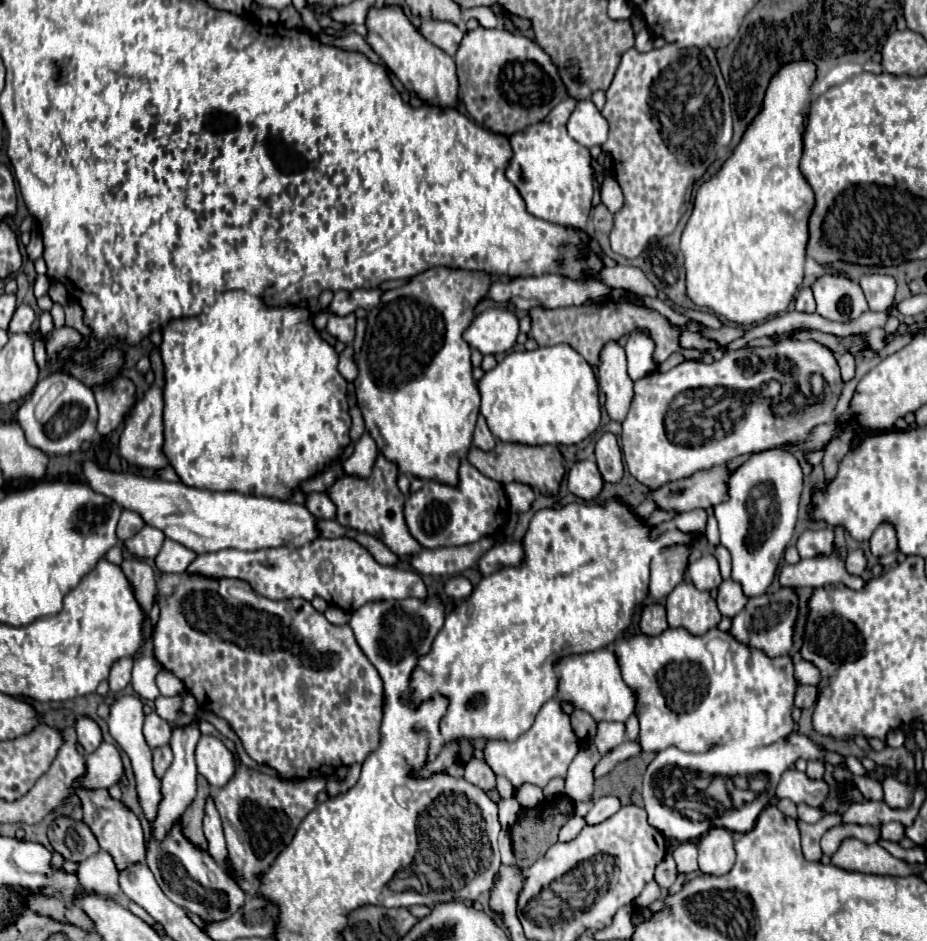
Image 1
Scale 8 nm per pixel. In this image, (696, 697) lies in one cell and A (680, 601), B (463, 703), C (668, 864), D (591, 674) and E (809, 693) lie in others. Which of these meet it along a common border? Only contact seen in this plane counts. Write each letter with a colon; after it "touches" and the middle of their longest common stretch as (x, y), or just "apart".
A: touches (691, 632)
B: touches (618, 638)
C: apart
D: touches (625, 681)
E: touches (795, 695)

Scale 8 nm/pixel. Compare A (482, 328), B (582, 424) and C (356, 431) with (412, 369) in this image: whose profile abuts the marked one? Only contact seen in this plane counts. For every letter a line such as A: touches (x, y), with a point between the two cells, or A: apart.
A: touches (465, 330)
B: touches (480, 397)
C: touches (361, 415)

